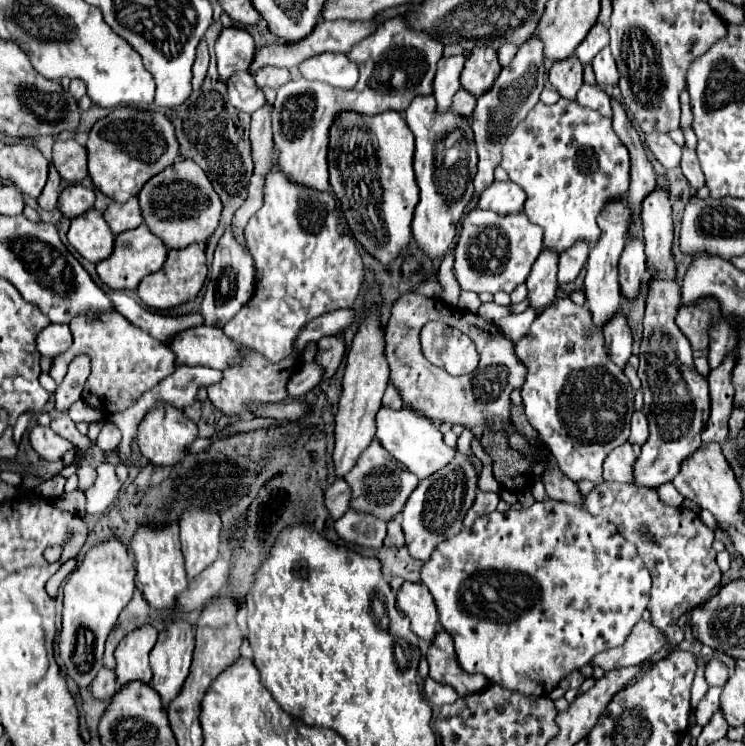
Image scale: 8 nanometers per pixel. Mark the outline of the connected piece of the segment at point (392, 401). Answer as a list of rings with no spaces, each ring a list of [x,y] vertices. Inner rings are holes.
[[[390,382],[387,385],[385,394],[383,394],[383,404],[393,408],[393,410],[399,410],[403,406],[399,391]]]

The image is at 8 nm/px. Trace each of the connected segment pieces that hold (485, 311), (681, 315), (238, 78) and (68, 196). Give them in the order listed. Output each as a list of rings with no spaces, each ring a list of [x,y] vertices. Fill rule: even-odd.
[[[487,302],[487,304],[481,304],[481,306],[479,306],[477,314],[479,314],[481,318],[489,320],[489,322],[499,322],[503,316],[509,314],[509,308],[505,308],[505,306],[497,306],[495,302]]]
[[[705,298],[705,302],[695,302],[693,306],[681,306],[677,312],[677,326],[691,342],[693,350],[705,350],[707,348],[707,330],[709,320],[719,314],[717,302],[713,298]]]
[[[249,72],[233,74],[227,82],[227,88],[229,88],[229,102],[241,112],[253,114],[267,102],[265,92],[255,84]]]
[[[73,184],[67,186],[61,196],[59,196],[59,212],[67,218],[77,218],[79,214],[87,212],[89,208],[93,208],[95,202],[95,194],[93,190],[81,186],[81,184]]]

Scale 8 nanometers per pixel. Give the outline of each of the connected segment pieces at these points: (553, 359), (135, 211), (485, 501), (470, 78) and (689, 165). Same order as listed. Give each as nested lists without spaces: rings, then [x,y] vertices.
[[[569,298],[557,300],[537,314],[529,332],[515,344],[517,358],[527,366],[527,378],[521,388],[523,408],[529,424],[537,430],[537,438],[553,454],[561,472],[575,484],[581,480],[591,480],[595,484],[603,482],[601,466],[607,454],[627,440],[629,422],[633,416],[633,390],[623,374],[609,358],[599,332],[593,338],[585,338],[585,330],[591,326],[591,314],[587,306],[577,306]]]
[[[131,198],[125,204],[111,202],[109,208],[103,212],[103,218],[107,220],[107,224],[109,224],[109,228],[111,228],[113,234],[121,234],[125,230],[137,228],[143,222],[137,198]]]
[[[479,490],[473,506],[469,508],[469,512],[467,512],[465,520],[463,520],[463,524],[469,528],[475,518],[491,514],[497,508],[497,504],[499,504],[499,494],[497,492],[483,492],[483,490]]]
[[[473,48],[461,72],[461,86],[473,96],[481,96],[489,90],[489,86],[493,86],[499,72],[501,66],[493,48]]]
[[[683,148],[683,160],[681,160],[681,170],[685,174],[685,178],[689,180],[689,184],[699,190],[705,186],[705,176],[701,172],[701,166],[699,166],[699,160],[697,160],[697,154],[689,148]]]

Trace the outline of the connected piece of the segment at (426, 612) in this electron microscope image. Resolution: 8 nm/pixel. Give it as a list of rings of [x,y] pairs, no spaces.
[[[403,582],[397,592],[397,608],[411,620],[411,630],[431,642],[437,632],[437,610],[431,592],[417,582]]]

